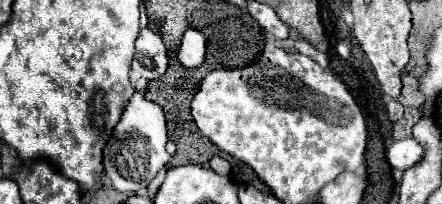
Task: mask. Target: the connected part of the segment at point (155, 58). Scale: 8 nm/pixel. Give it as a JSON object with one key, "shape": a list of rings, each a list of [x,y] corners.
{"shape":[[[143,28],[135,40],[133,74],[147,80],[161,78],[167,70],[167,50],[163,40],[149,28]]]}

